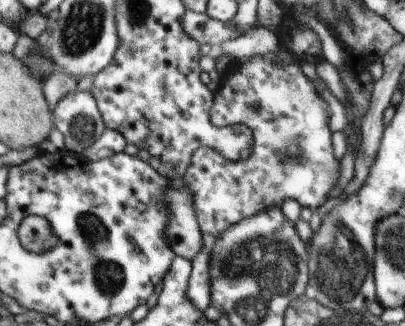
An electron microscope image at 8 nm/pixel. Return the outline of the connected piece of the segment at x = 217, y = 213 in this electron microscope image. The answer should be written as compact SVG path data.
M268 52L268 54L264 54L264 56L250 56L250 58L246 59L246 62L240 62L236 68L232 68L232 70L228 70L228 72L238 72L238 74L230 74L230 76L226 76L224 74L224 80L220 80L219 89L214 92L213 103L210 110L210 119L211 123L216 126L221 125L231 125L233 123L236 124L245 124L252 130L252 136L254 139L254 144L252 148L252 154L246 158L246 160L238 160L238 162L234 162L234 160L228 160L228 158L224 158L218 150L214 150L214 148L208 147L200 147L194 154L192 154L190 166L186 169L185 175L182 178L182 182L184 186L188 188L188 192L192 194L192 202L194 203L194 212L196 212L196 220L198 221L198 226L200 227L200 232L202 233L203 238L203 247L202 250L191 260L192 264L192 272L190 273L190 282L188 282L188 290L186 290L186 296L188 299L198 310L206 310L208 306L211 305L210 298L210 252L212 252L212 248L214 248L214 244L216 244L216 240L218 240L218 236L228 228L228 226L232 226L234 223L238 224L242 218L250 218L250 216L254 216L254 214L258 214L258 212L264 212L266 208L270 208L270 206L279 206L289 200L296 200L302 207L304 208L320 208L324 202L330 199L330 190L336 186L336 182L340 180L340 160L336 159L334 156L334 149L332 148L332 131L329 128L330 122L330 112L328 104L325 100L318 95L318 91L314 86L314 82L308 79L306 75L303 73L302 66L300 66L300 61L292 60L290 63L277 64L276 57L278 56L277 52Z

